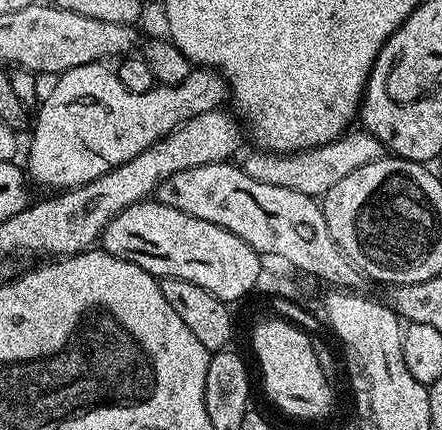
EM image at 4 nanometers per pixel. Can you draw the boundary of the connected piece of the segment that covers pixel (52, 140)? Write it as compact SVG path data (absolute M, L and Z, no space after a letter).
M96 62L58 73L56 80L59 81L52 86L48 96L46 93L42 97L33 116L35 129L31 132L31 149L27 152L27 164L25 163L26 175L34 183L36 180L41 187L51 188L47 190L70 190L93 182L109 170L137 158L137 154L158 144L161 137L169 135L189 118L216 111L222 105L219 103L223 99L226 101L229 96L223 73L213 68L195 66L181 82L156 83L155 87L145 90L145 94L133 94L133 90L125 90L118 71L114 67L106 68L107 66L106 63Z

